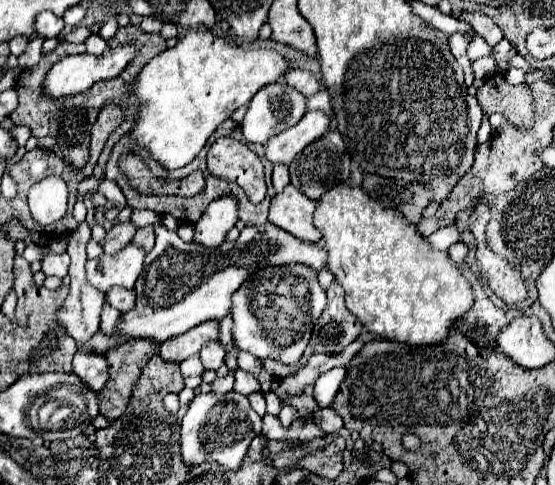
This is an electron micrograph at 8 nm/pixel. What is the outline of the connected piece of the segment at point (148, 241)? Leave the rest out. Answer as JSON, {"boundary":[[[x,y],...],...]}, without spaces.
{"boundary":[[[148,225],[148,227],[138,229],[138,231],[136,231],[136,235],[134,235],[134,239],[132,239],[132,245],[136,245],[136,247],[144,249],[146,253],[148,253],[148,251],[152,251],[152,247],[154,247],[154,229],[152,229],[150,225]]]}

